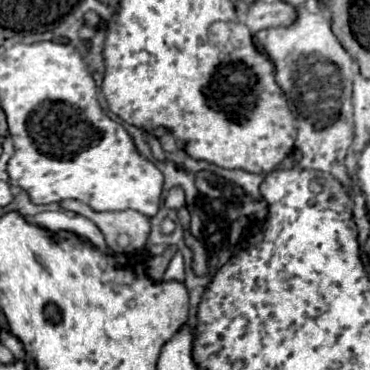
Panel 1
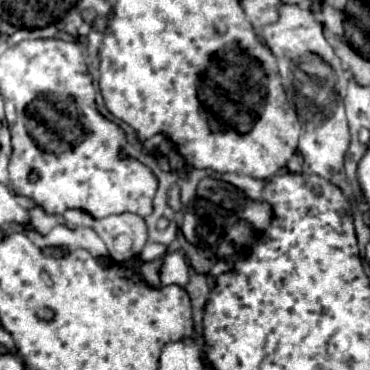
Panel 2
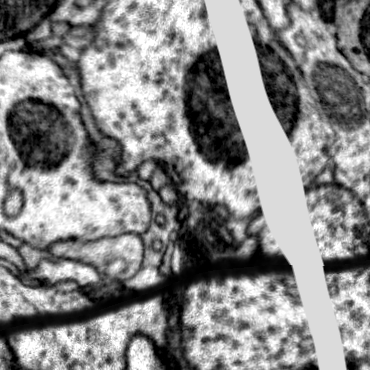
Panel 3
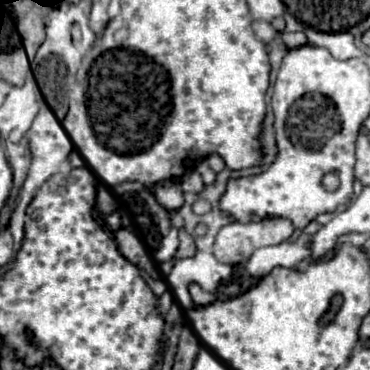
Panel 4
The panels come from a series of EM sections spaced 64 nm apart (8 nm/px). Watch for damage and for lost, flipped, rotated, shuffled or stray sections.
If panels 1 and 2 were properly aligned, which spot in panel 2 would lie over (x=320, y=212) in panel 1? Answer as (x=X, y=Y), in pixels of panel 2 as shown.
(x=320, y=217)

